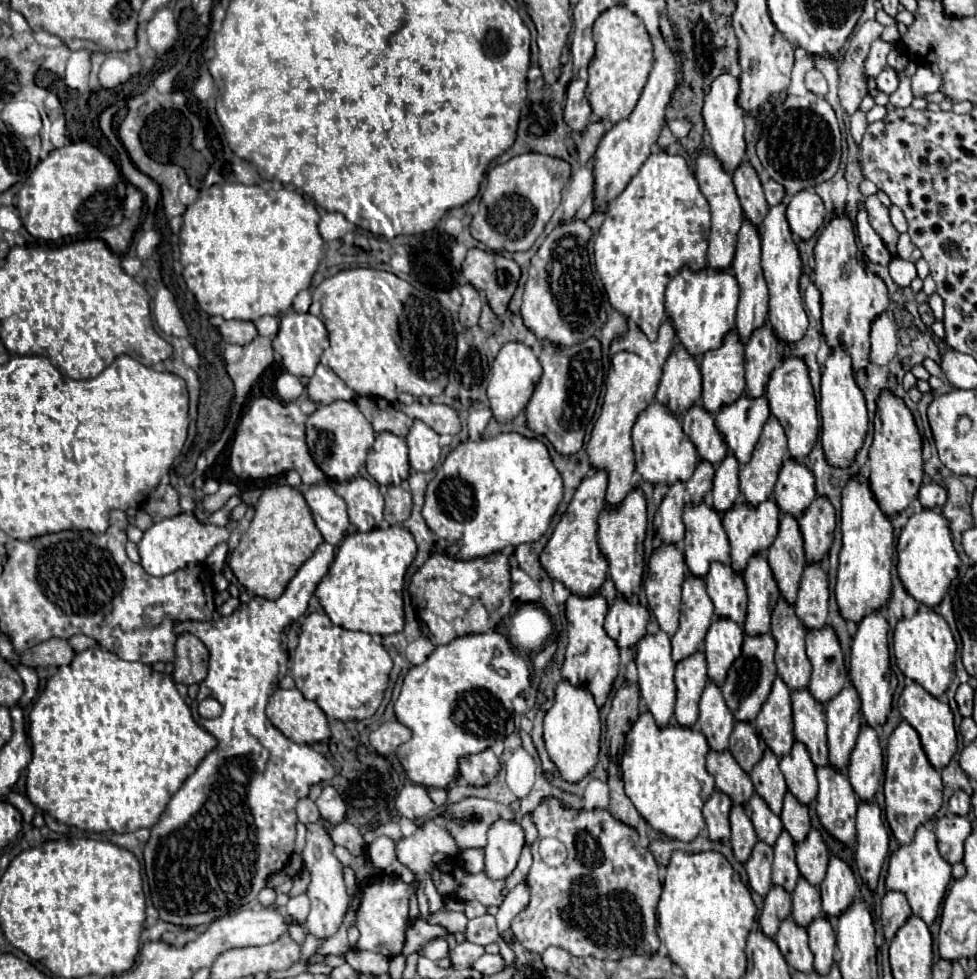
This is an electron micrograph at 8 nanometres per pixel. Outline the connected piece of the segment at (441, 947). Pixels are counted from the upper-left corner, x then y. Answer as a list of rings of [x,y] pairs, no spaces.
[[[434,939],[434,941],[430,941],[430,943],[422,949],[422,955],[428,957],[428,959],[432,959],[432,961],[438,961],[438,959],[442,959],[442,957],[448,957],[450,951],[448,951],[448,945],[446,945],[444,939]]]

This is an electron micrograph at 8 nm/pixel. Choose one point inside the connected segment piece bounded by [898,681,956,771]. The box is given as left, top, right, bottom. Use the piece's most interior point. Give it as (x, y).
(932, 718)

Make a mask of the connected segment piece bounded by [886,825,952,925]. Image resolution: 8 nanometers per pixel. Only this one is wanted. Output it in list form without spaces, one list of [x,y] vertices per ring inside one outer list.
[[[920,825],[916,829],[914,841],[910,845],[902,845],[898,851],[894,851],[890,855],[888,875],[886,875],[886,889],[904,893],[910,907],[912,907],[912,913],[916,917],[920,917],[926,925],[932,925],[934,919],[938,917],[938,909],[944,901],[948,883],[952,879],[950,871],[952,871],[952,865],[946,859],[942,859],[942,855],[938,853],[934,831],[928,829],[926,825]]]

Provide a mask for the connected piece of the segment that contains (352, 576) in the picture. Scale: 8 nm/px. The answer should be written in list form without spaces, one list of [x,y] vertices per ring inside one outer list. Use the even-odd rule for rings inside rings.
[[[394,525],[388,529],[372,529],[368,533],[360,533],[360,531],[352,533],[336,549],[336,557],[328,573],[318,583],[316,597],[320,599],[320,605],[324,607],[326,615],[338,627],[344,627],[350,631],[364,631],[370,635],[400,633],[404,629],[404,601],[402,601],[404,575],[410,563],[414,561],[414,557],[416,557],[416,543],[412,533],[406,527]]]

